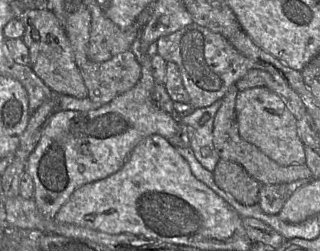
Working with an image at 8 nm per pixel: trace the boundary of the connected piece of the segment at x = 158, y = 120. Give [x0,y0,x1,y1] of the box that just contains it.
[26,55,193,218]

